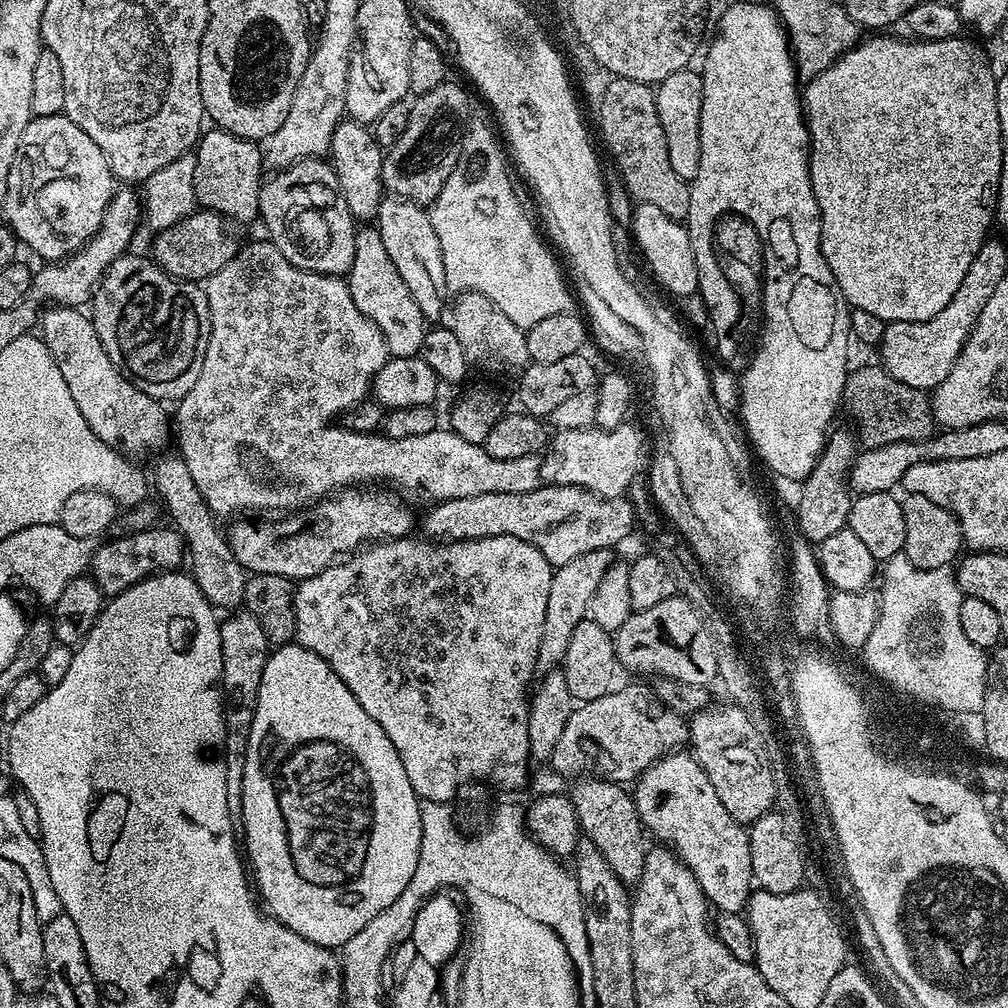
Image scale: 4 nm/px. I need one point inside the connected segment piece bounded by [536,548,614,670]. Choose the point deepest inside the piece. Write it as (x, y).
(572, 587)

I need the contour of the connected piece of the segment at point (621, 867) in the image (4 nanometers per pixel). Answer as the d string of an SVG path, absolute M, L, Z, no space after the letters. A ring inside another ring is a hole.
M577 779L577 784L573 786L572 792L570 791L572 805L578 814L580 831L598 846L598 850L602 850L602 856L606 858L610 870L618 874L620 881L634 886L642 878L650 844L649 841L644 841L646 829L640 821L633 793L625 785L608 779L582 779Z

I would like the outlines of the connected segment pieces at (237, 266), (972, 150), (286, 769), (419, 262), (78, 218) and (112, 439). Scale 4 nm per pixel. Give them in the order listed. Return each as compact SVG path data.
M261 238L253 244L245 243L239 252L206 281L208 294L208 345L206 358L202 358L202 370L194 386L185 396L181 396L175 405L174 412L174 444L177 444L179 456L190 469L190 478L194 478L194 486L207 502L208 509L217 517L235 517L237 514L288 514L293 510L311 506L317 500L325 499L337 490L349 486L368 486L373 482L383 482L393 489L404 492L421 492L429 496L429 501L453 500L454 498L474 498L474 494L522 494L541 487L539 455L526 458L490 458L483 444L468 442L451 430L437 430L430 434L422 434L418 438L390 438L383 434L370 432L351 432L339 423L332 424L332 419L353 408L357 402L365 399L370 392L372 377L382 370L382 366L390 359L390 353L378 326L354 306L354 298L350 298L347 283L339 276L327 276L317 272L307 272L282 258L279 250L267 239Z
M883 35L869 36L872 37L861 39L851 52L839 56L825 72L807 81L802 92L804 119L808 121L808 169L820 211L820 249L822 258L826 258L826 266L830 266L845 300L853 309L866 310L885 322L926 322L934 318L938 310L946 310L946 302L950 302L958 286L962 286L962 278L966 278L966 270L970 270L974 254L978 254L985 240L989 239L988 227L994 224L1004 153L996 97L998 76L995 71L992 73L992 64L984 52L977 56L968 52L954 53L944 64L948 71L948 77L944 77L943 70L928 60L903 56L900 52L884 56L884 40L880 37Z
M295 642L279 645L269 655L262 670L262 686L258 686L254 726L250 726L250 742L246 746L246 766L242 774L242 814L239 819L239 823L244 824L242 848L250 865L250 876L259 899L268 903L267 911L298 934L301 941L308 943L309 940L316 948L343 949L344 944L350 942L350 938L354 938L366 922L370 922L370 918L378 918L386 906L391 906L398 899L398 894L406 890L406 882L414 878L422 846L421 803L414 786L410 786L410 778L406 778L406 769L402 767L402 758L398 758L398 750L394 750L394 742L390 742L390 738L386 738L386 730L382 730L382 726L378 726L378 722L374 722L374 718L358 706L358 698L346 690L346 682L342 682L327 662L314 654L314 650L306 650Z
M385 195L374 217L374 226L380 231L382 246L390 254L390 262L398 269L402 282L410 289L418 310L422 310L425 321L436 322L444 312L444 303L450 300L450 289L446 282L446 266L442 262L442 246L438 234L434 231L429 209L398 196Z
M63 114L59 116L33 116L32 121L26 126L26 130L22 130L22 138L18 142L18 154L14 154L14 166L10 166L10 178L6 182L6 198L2 202L2 208L4 208L5 218L8 219L5 220L7 227L12 229L17 241L23 247L25 244L34 255L41 256L41 261L55 262L65 260L67 256L77 252L100 229L104 211L108 209L108 203L112 200L113 191L114 177L110 166L106 162L106 154L102 154L102 150L98 150L94 138L90 138L90 134L86 134L86 130L82 130L74 122L70 122L70 118Z
M48 306L39 313L38 332L42 337L44 345L50 350L54 358L56 368L62 370L62 378L66 378L66 386L70 389L70 398L74 398L78 410L82 410L82 418L86 418L86 426L102 438L110 447L118 452L123 452L129 458L144 456L147 452L159 453L167 444L170 444L170 416L164 413L165 405L155 400L150 394L138 390L123 376L110 362L98 334L94 330L91 319L83 316L80 308L65 308L63 306Z

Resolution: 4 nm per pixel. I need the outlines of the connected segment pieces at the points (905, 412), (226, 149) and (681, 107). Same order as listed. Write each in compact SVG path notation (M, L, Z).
M873 362L865 368L853 367L848 373L848 381L844 387L843 407L848 407L852 415L851 423L858 433L858 440L865 449L886 446L894 442L918 442L929 440L937 431L938 425L932 413L932 401L929 393L922 388L906 386L906 382L898 382L898 378L891 376L879 363Z
M212 126L201 135L194 155L194 194L197 205L210 212L219 212L237 225L248 224L252 219L255 221L260 214L260 172L264 168L261 145L255 140L238 138Z
M691 67L670 74L655 85L658 122L662 122L662 134L666 134L666 151L670 153L670 167L678 178L691 182L698 174L698 162L702 158L700 119L702 118L702 75Z

